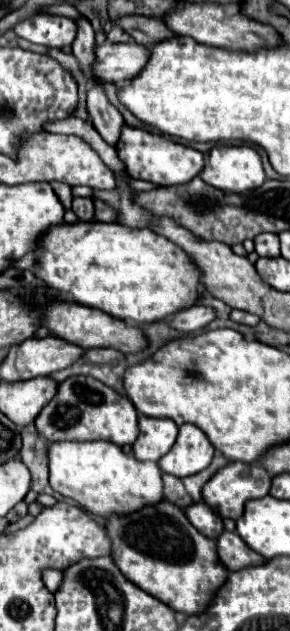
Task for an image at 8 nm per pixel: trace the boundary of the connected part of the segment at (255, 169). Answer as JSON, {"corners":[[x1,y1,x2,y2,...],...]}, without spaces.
{"corners":[[220,146,212,148,200,178,224,192,242,194,260,188,266,180,262,158,250,146]]}

